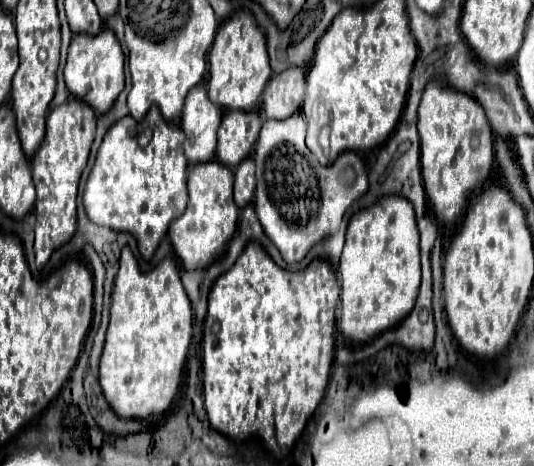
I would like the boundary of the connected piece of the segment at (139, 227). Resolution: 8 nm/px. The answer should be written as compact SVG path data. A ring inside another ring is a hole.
M157 106L149 108L147 116L139 124L133 116L125 116L119 122L115 122L109 132L103 138L103 144L97 152L95 166L89 174L85 192L83 192L83 206L91 222L99 226L107 226L115 232L129 232L135 236L139 244L139 252L145 260L151 260L155 248L159 246L161 238L165 236L171 220L181 216L185 212L187 204L187 192L185 192L185 176L187 176L187 160L183 154L183 144L185 136L181 136L181 128L167 122L161 116L161 110ZM143 130L151 130L151 140L147 146L139 146L139 134Z

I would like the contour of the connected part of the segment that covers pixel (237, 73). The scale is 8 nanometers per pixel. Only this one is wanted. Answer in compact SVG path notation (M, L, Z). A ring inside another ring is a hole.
M249 12L233 14L219 26L209 52L209 98L223 110L251 112L259 106L269 78L271 68L265 48L265 36L261 36L261 30L257 28L257 24L253 24L253 16Z

